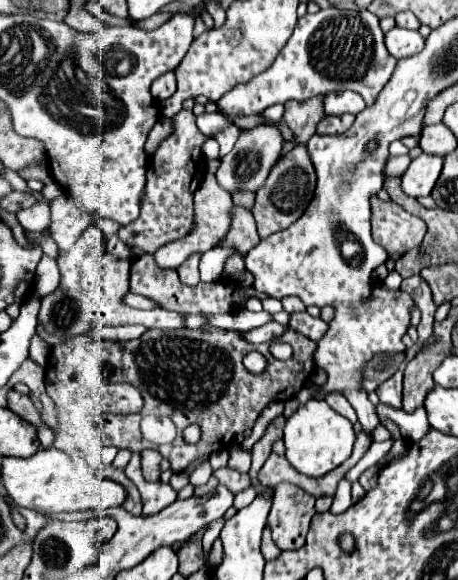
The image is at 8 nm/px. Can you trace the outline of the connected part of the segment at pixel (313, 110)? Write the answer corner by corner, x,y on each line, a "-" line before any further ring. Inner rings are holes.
324,95
316,99
306,99
304,103
288,101
282,121
296,133
296,143
284,143
282,153
290,151
294,145
304,145
316,131
320,119
324,119

